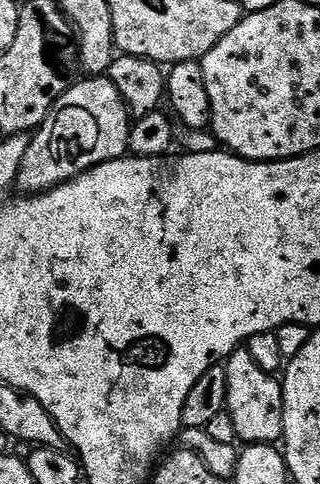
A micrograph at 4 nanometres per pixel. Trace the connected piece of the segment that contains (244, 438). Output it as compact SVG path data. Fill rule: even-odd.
M244 346L226 357L224 367L228 380L224 411L232 418L238 440L243 445L274 444L281 441L284 414L281 383L271 373L260 370L260 366L256 366L252 354L248 354Z

